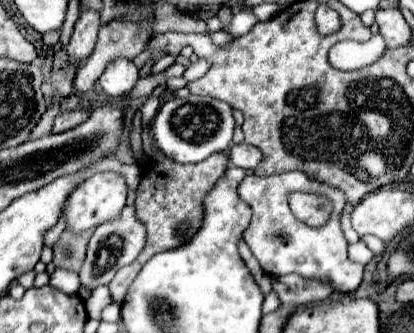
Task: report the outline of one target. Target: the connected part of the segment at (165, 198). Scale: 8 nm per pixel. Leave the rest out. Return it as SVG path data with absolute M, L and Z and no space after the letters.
M155 140L152 145L155 158L153 158L153 164L149 162L143 170L143 178L139 182L137 200L135 200L137 216L141 216L141 220L145 220L145 226L147 226L147 244L145 244L143 252L137 256L137 260L133 264L121 268L115 274L113 282L109 284L113 304L123 302L129 284L135 280L135 276L139 274L139 270L151 256L155 256L157 252L185 244L185 240L189 240L197 232L197 228L201 226L201 200L203 200L205 192L217 182L217 178L222 176L223 166L227 166L228 163L227 155L218 152L197 164L177 164L175 160L169 160L159 150Z

